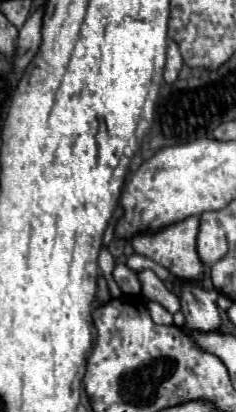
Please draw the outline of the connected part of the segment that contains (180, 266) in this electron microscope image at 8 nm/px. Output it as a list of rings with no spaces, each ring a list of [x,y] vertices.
[[[189,216],[183,222],[167,226],[163,232],[157,234],[141,234],[131,240],[137,254],[151,258],[159,266],[167,268],[177,280],[199,280],[203,278],[205,264],[197,254],[197,234],[199,234],[199,216]]]

